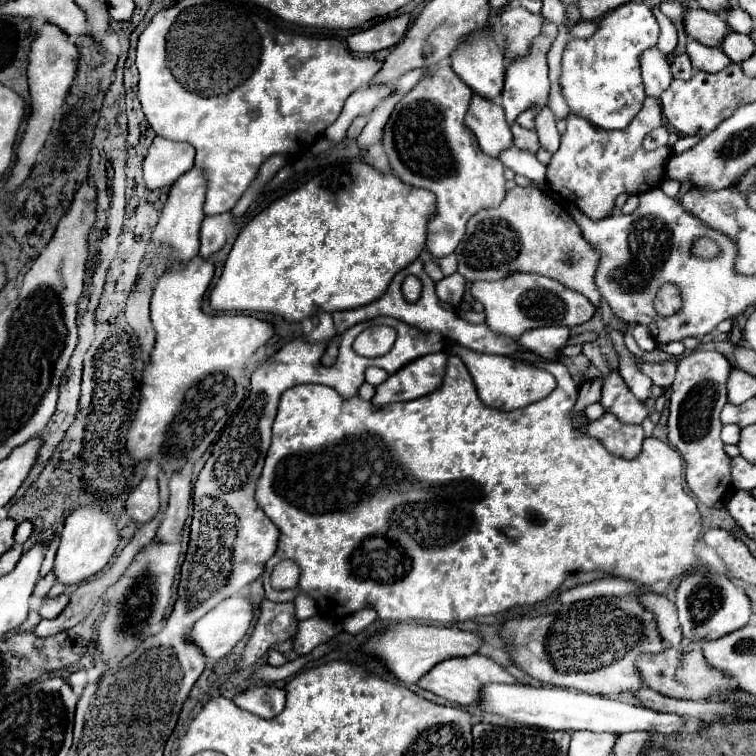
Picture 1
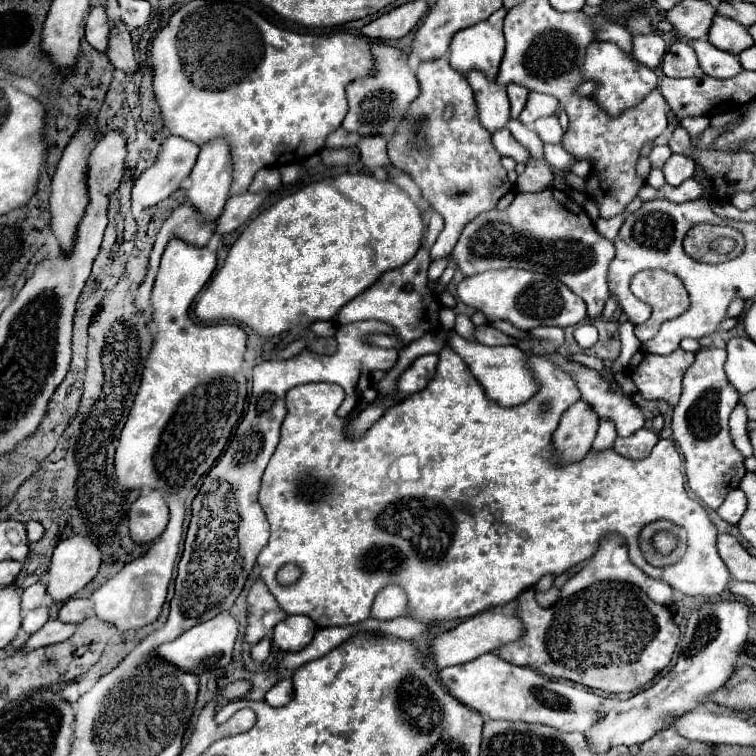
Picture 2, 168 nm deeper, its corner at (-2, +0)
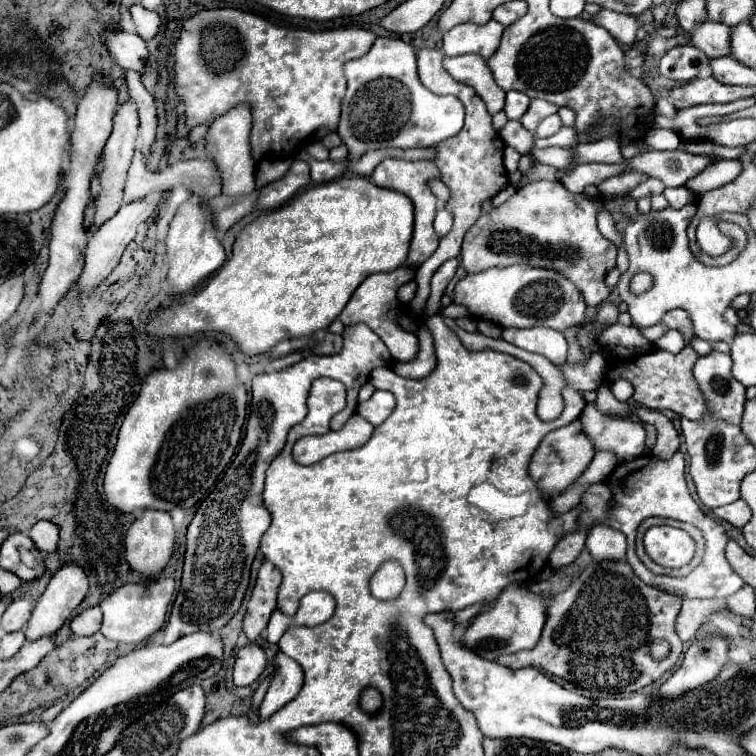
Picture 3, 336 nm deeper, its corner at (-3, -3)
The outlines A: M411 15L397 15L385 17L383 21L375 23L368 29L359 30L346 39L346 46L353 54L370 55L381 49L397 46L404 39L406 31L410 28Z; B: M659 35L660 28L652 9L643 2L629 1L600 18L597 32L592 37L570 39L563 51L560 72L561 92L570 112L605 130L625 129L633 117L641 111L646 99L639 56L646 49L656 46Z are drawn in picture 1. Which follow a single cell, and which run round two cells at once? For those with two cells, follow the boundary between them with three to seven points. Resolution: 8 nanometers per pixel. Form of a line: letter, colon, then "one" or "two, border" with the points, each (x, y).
A: one
B: one

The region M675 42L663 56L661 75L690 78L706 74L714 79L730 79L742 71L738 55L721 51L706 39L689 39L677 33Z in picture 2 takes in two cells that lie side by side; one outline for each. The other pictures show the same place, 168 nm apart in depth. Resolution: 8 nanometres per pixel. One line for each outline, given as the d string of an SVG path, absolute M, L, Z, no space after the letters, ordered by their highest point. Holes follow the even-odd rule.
M677 33L675 42L686 42L694 48L702 72L714 79L730 79L742 71L738 55L721 51L706 39L689 39Z
M673 42L663 56L661 75L672 78L690 78L702 74L694 48L686 42Z

